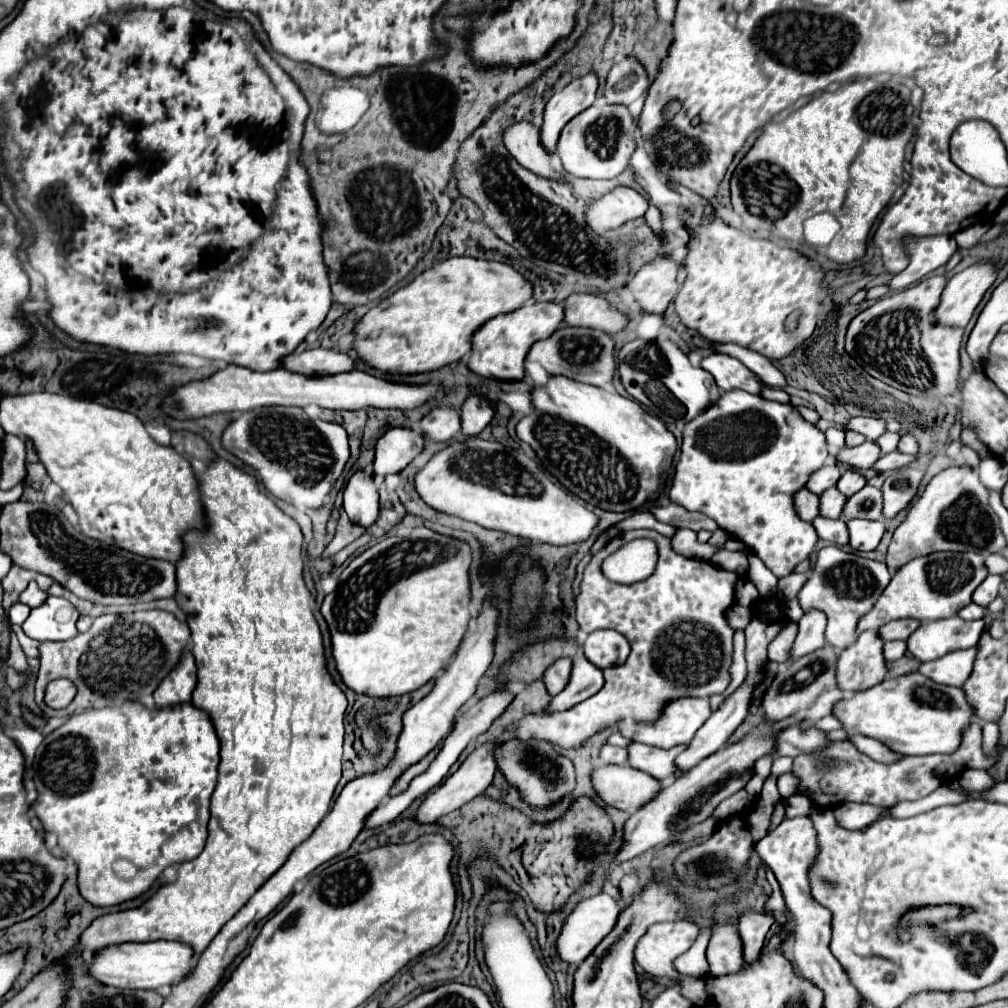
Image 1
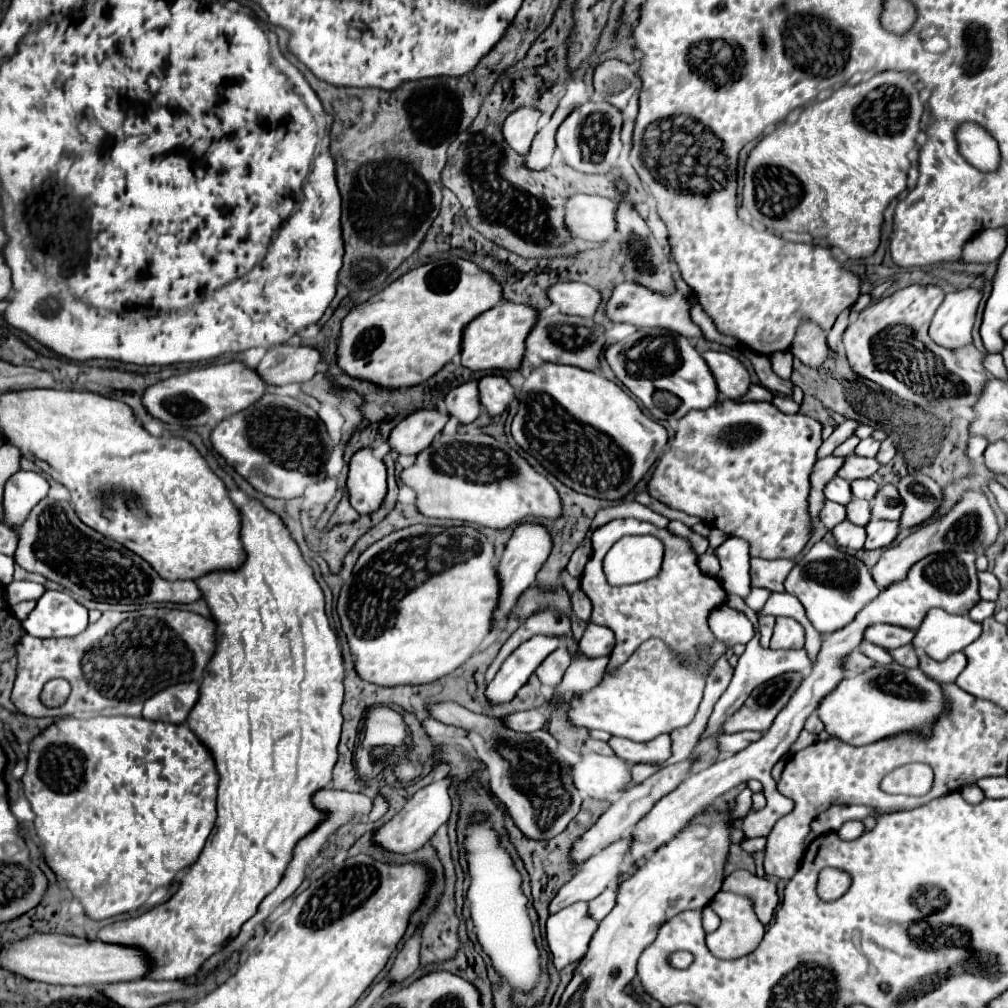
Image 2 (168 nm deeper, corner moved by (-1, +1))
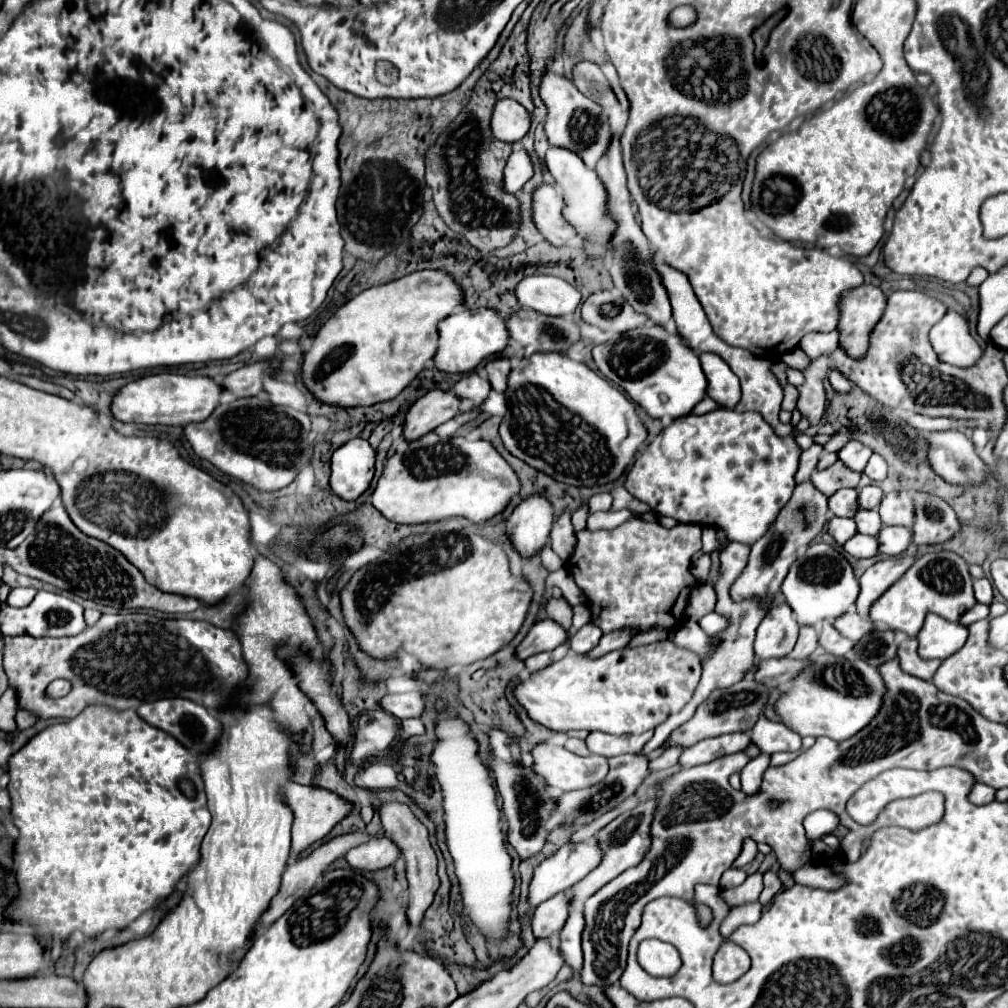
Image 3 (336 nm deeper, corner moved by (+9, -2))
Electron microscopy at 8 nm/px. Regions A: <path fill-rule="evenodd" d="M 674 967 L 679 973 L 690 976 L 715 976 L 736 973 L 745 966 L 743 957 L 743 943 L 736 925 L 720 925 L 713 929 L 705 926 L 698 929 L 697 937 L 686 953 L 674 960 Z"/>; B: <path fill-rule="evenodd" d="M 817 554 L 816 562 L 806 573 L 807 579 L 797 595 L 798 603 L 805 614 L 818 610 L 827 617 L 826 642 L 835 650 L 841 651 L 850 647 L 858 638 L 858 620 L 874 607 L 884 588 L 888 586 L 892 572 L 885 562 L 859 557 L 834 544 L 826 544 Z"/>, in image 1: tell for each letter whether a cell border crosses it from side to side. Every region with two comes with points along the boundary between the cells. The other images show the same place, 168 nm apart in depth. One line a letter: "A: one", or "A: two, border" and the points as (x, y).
A: two, border (714, 929), (710, 933), (705, 951), (708, 974)
B: one

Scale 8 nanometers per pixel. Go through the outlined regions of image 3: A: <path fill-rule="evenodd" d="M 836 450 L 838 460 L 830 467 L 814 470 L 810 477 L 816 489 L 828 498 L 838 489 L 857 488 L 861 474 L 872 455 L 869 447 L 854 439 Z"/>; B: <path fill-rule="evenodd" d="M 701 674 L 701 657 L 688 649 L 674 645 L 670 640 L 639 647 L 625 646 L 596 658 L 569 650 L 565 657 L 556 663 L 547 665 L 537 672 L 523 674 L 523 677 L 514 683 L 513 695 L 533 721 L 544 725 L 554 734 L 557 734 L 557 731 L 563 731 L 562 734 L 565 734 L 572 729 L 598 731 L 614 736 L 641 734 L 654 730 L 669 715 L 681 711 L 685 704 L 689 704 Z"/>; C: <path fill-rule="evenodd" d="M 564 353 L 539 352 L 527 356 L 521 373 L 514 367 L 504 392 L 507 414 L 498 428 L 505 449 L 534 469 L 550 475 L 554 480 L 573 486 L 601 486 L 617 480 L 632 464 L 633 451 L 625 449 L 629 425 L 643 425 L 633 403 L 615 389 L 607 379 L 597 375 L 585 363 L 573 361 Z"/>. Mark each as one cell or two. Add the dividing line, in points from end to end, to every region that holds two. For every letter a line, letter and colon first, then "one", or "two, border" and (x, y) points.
A: two, border (838, 460), (849, 467), (860, 474)
B: one
C: one

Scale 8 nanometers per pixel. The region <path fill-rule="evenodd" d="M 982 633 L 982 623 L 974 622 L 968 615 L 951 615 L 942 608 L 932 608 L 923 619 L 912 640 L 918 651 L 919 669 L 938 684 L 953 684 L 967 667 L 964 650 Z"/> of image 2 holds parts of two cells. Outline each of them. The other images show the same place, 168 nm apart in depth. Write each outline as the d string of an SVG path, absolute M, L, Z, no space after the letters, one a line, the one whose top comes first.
M932 608L923 619L912 640L916 651L922 651L935 661L943 661L951 654L964 651L982 633L982 623L974 622L968 615L951 615L942 608Z
M918 651L918 657L919 669L928 678L932 678L942 685L955 683L959 674L967 667L967 656L965 656L964 651L951 654L951 657L947 657L943 661L932 660L922 651Z

